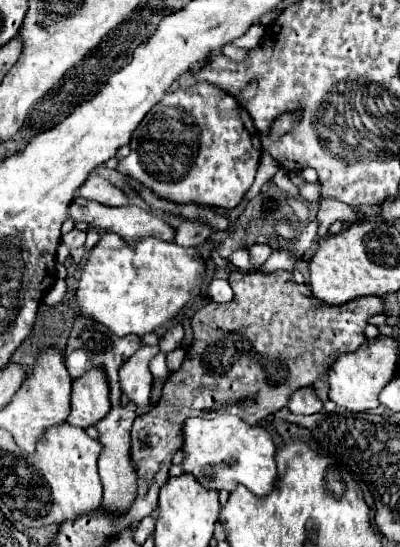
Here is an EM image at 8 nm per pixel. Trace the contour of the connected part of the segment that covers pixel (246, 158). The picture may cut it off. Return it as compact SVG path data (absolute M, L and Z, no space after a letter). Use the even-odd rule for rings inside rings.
M208 82L194 84L190 88L178 88L166 94L144 116L138 130L132 134L130 148L132 152L126 158L122 158L116 166L116 170L122 176L142 182L154 194L166 200L174 200L178 204L186 204L188 200L192 200L202 206L224 208L224 210L236 208L242 202L244 194L250 190L254 182L258 162L262 156L260 134L256 132L256 126L246 108L226 90Z

